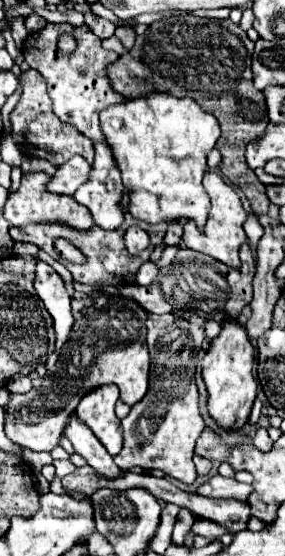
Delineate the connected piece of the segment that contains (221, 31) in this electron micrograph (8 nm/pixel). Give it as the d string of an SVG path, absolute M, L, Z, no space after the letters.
M168 17L152 23L146 33L136 37L134 47L120 55L106 75L114 91L122 97L138 97L148 91L164 91L176 97L196 99L202 109L212 113L222 129L218 151L222 153L222 175L248 197L256 215L268 213L268 197L264 185L246 167L244 149L252 139L258 139L268 125L268 113L262 91L252 85L252 59L254 43L246 31L230 19L200 19L200 17Z

